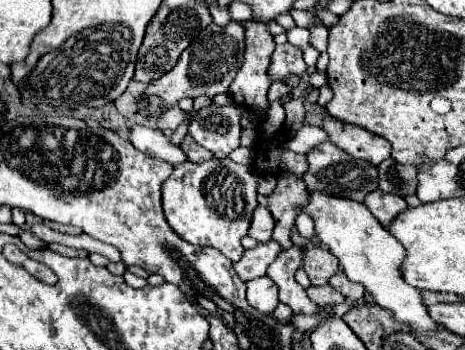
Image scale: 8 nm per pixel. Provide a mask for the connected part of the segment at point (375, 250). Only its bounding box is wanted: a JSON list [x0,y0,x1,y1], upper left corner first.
[301,190,443,334]

